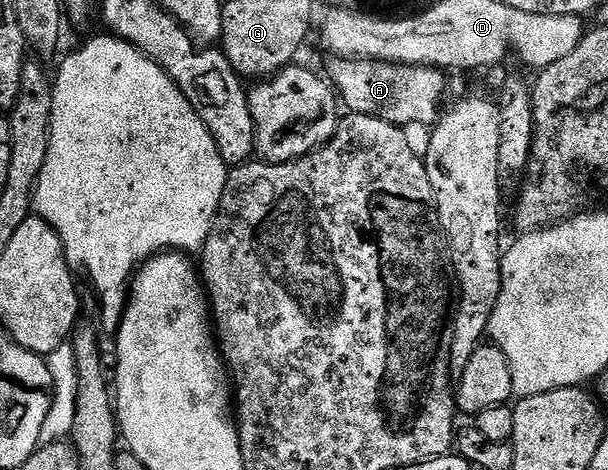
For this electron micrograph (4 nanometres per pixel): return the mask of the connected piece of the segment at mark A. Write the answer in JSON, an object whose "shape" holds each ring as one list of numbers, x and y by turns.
{"shape":[[334,57,330,61,329,82,347,112,376,115,403,129,409,128,409,123,433,125,438,122,440,108,443,106,442,94,446,91,446,79,442,76,445,74,439,68,376,63,372,59]]}

